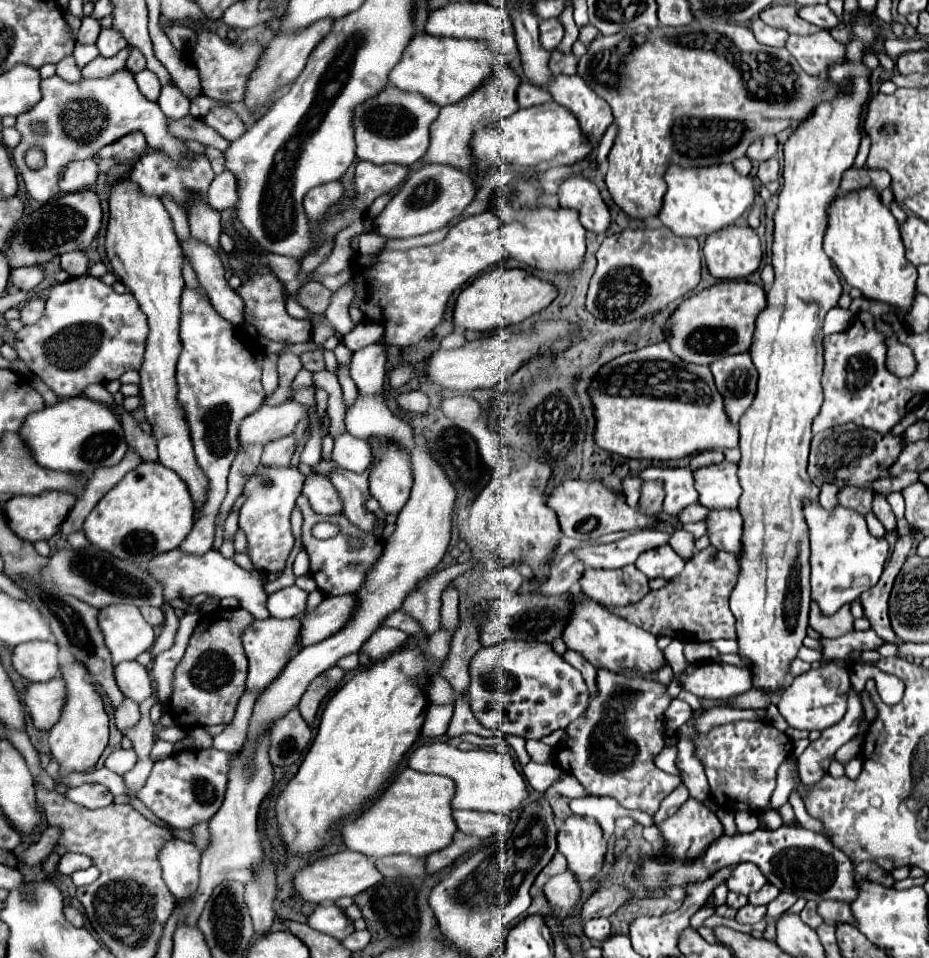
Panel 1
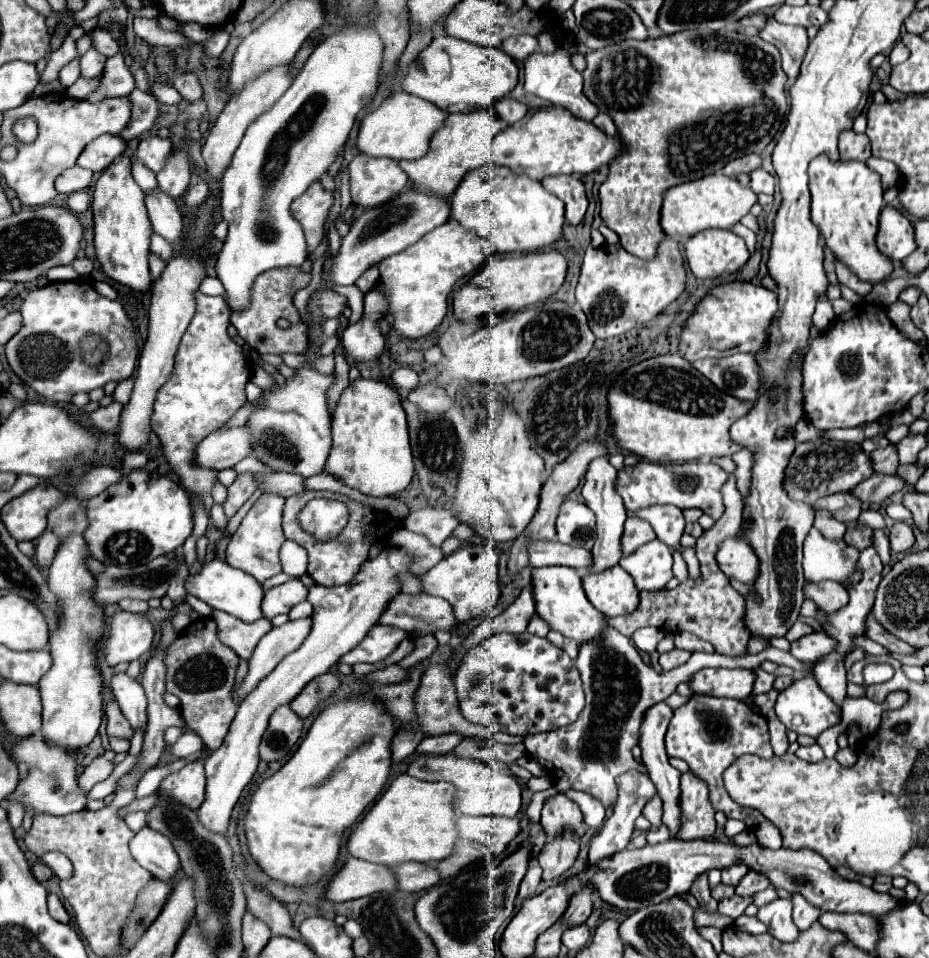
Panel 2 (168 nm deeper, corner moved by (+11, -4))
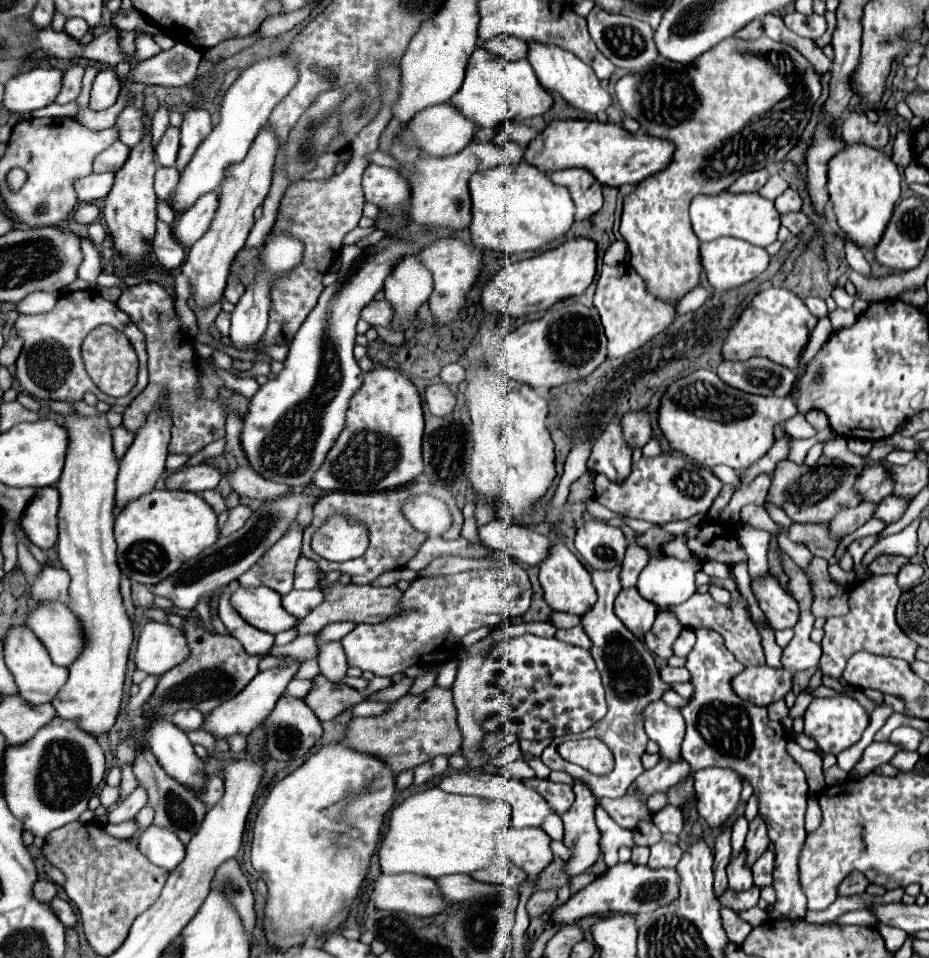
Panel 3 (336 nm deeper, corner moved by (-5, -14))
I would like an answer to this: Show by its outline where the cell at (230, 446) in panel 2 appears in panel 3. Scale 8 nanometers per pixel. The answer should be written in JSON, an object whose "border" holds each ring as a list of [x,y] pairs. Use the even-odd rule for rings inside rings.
{"border":[[[198,464],[198,466],[188,466],[174,476],[166,480],[168,490],[190,490],[190,492],[204,492],[204,490],[214,490],[218,482],[222,480],[224,470],[212,464]]]}

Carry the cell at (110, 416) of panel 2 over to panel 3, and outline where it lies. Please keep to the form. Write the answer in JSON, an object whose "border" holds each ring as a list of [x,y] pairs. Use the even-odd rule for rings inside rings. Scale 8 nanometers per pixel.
{"border":[[[116,426],[116,428],[112,428],[114,454],[116,454],[116,458],[118,458],[118,460],[126,454],[126,450],[128,450],[128,448],[130,448],[130,444],[132,444],[132,440],[134,440],[134,434],[132,434],[130,430],[126,430],[124,426]]]}

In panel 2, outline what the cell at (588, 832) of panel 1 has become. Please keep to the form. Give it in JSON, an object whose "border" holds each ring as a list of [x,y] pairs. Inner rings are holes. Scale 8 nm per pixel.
{"border":[[[556,794],[544,800],[540,824],[544,826],[548,838],[554,838],[556,834],[560,834],[560,830],[566,830],[568,826],[578,832],[582,826],[582,812],[578,804],[572,802],[566,794]]]}

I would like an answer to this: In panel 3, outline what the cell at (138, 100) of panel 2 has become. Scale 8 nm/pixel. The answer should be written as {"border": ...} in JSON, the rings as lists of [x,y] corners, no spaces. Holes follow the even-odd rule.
{"border":[[[128,106],[116,120],[116,128],[120,130],[120,140],[134,148],[142,138],[144,138],[144,116],[146,112],[142,108],[134,108],[134,106]]]}

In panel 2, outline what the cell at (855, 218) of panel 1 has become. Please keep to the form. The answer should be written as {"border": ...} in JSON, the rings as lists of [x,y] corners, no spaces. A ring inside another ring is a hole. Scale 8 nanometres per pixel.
{"border":[[[826,154],[810,162],[810,192],[812,192],[812,220],[818,224],[824,244],[834,256],[844,262],[858,278],[872,284],[886,280],[892,272],[892,262],[876,250],[876,230],[882,212],[884,188],[880,174],[868,168],[866,162],[830,160]]]}

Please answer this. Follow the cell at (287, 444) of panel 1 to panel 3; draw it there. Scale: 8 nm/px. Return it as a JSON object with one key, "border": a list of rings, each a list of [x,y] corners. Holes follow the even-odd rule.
{"border":[[[238,504],[236,508],[230,510],[228,522],[226,522],[226,526],[224,526],[224,530],[222,530],[220,536],[228,536],[228,534],[240,530],[240,528],[246,524],[246,520],[248,520],[250,516],[252,516],[252,510],[250,510],[246,504]]]}

